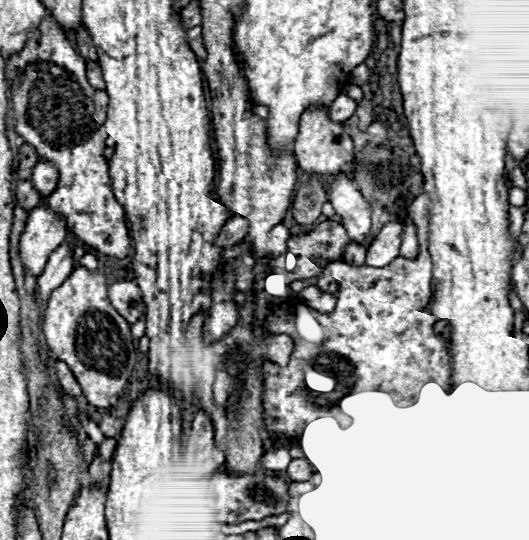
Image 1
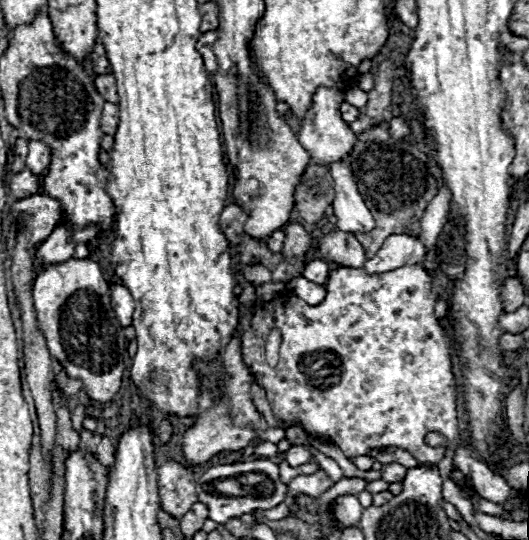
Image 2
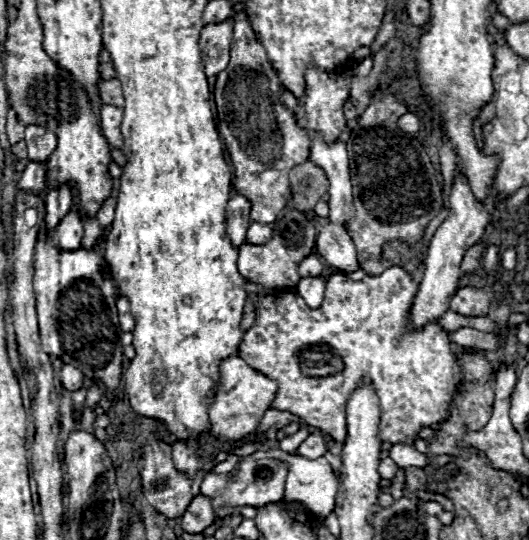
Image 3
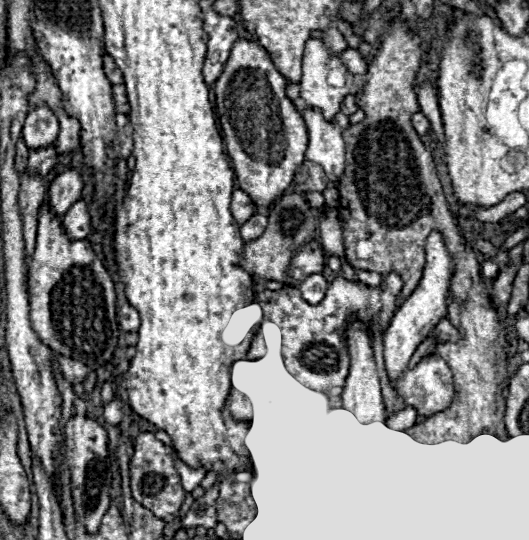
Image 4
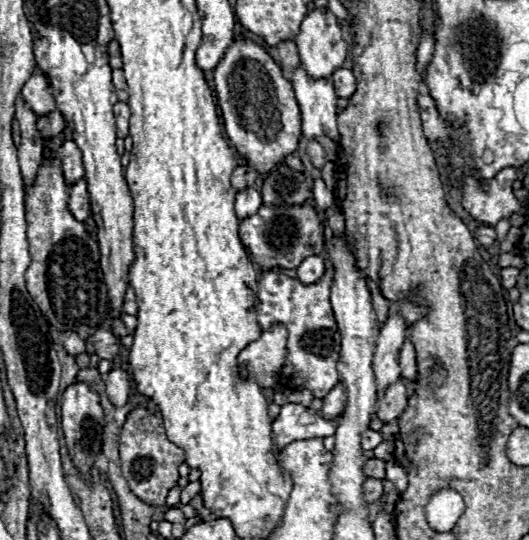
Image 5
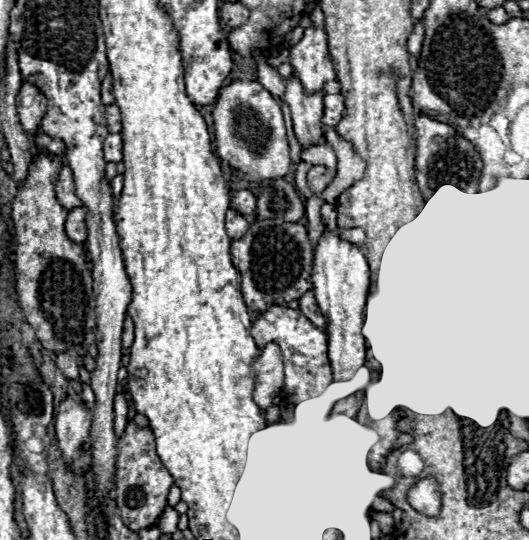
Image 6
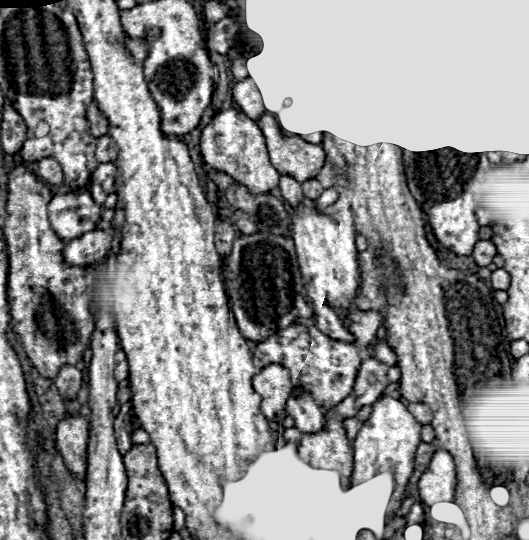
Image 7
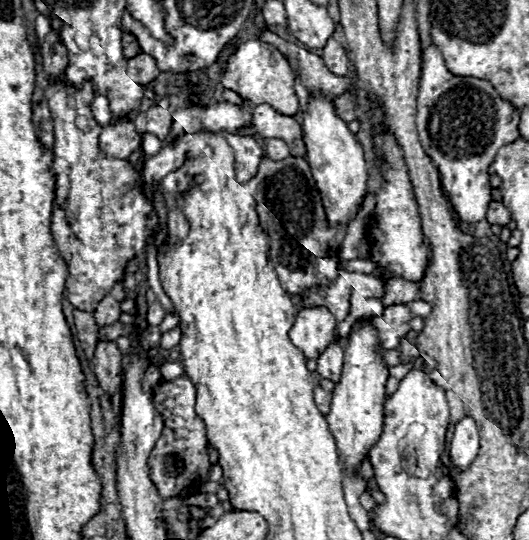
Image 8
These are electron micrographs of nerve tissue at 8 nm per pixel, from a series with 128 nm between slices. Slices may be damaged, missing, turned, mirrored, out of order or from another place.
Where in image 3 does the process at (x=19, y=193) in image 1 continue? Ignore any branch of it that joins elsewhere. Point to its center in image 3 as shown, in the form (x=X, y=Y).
(x=33, y=180)

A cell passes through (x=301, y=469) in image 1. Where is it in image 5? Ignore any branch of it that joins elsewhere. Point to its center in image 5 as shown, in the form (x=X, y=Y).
(x=333, y=405)

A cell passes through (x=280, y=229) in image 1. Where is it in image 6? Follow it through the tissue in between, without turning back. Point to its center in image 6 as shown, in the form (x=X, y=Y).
(x=236, y=224)

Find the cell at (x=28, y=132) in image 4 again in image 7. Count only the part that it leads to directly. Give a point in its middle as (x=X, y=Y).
(x=13, y=130)

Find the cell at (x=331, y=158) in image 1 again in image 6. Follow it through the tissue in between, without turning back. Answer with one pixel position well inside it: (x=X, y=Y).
(x=310, y=59)

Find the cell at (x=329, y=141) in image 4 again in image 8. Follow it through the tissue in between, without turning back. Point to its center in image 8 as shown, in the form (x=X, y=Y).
(x=311, y=25)

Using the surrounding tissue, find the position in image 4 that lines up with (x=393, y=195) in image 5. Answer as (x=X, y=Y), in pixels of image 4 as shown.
(x=396, y=212)

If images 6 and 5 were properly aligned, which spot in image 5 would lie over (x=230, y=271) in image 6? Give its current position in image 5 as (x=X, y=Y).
(x=237, y=240)

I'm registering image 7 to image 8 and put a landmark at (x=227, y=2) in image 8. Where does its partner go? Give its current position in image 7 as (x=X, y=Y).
(x=197, y=72)

